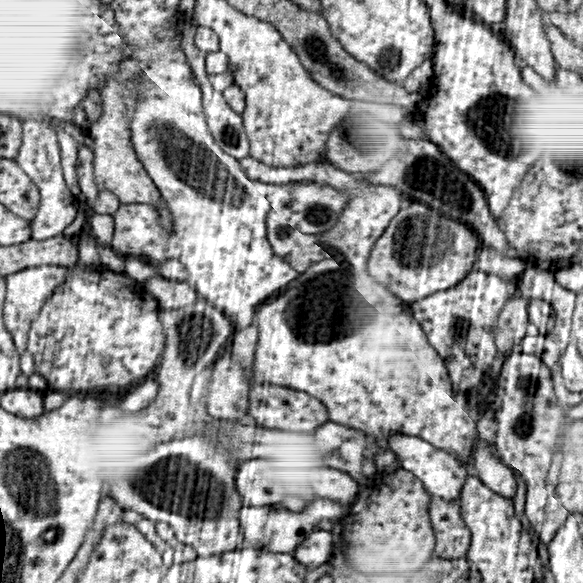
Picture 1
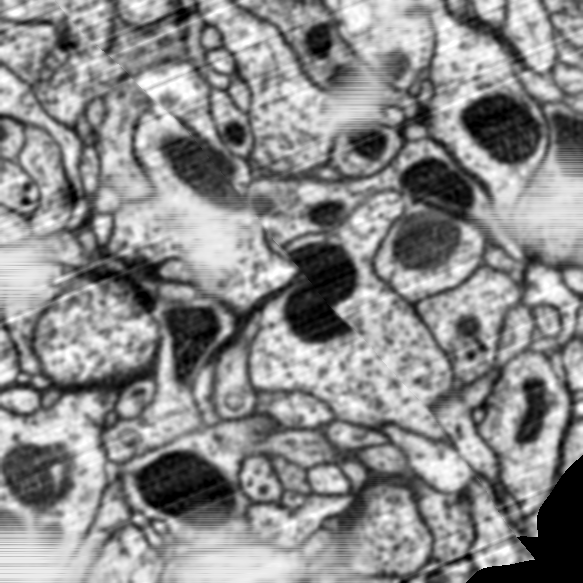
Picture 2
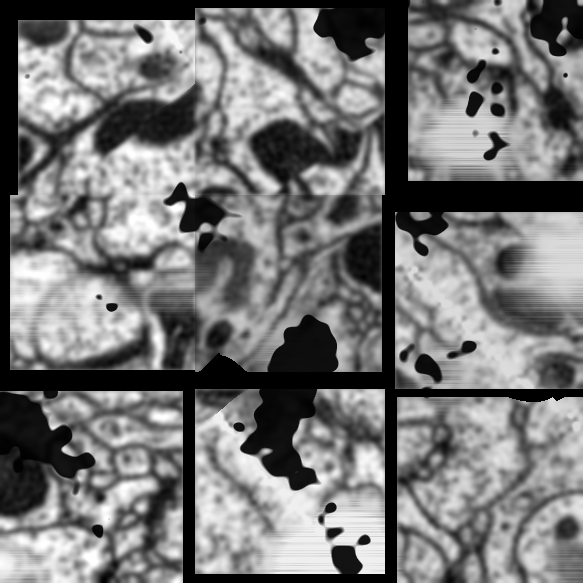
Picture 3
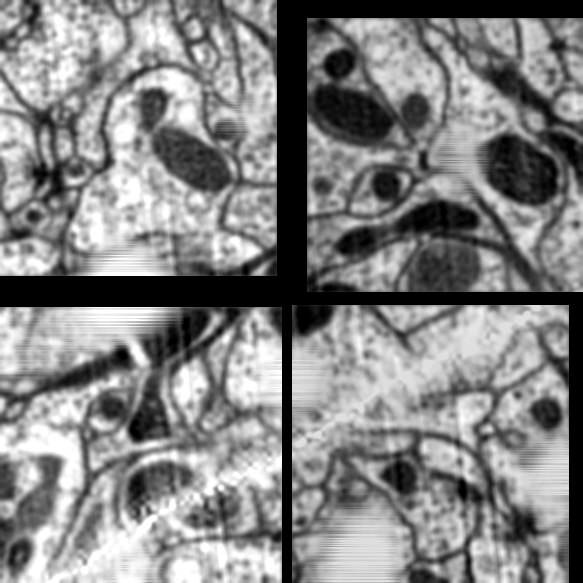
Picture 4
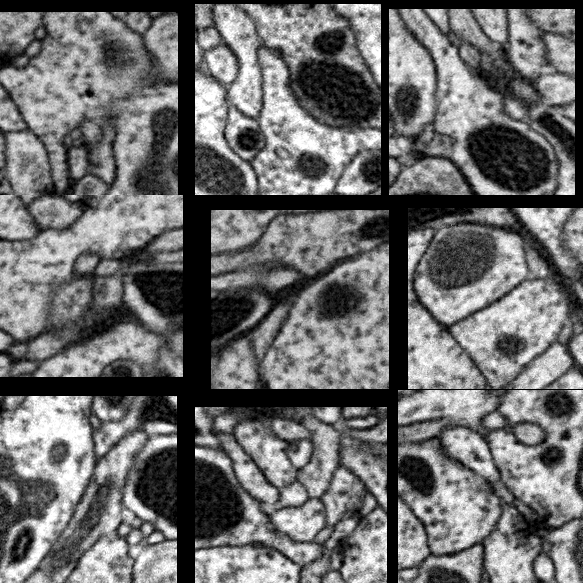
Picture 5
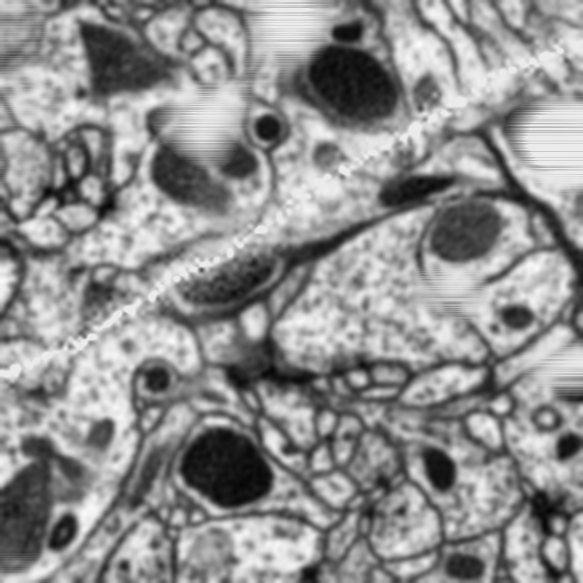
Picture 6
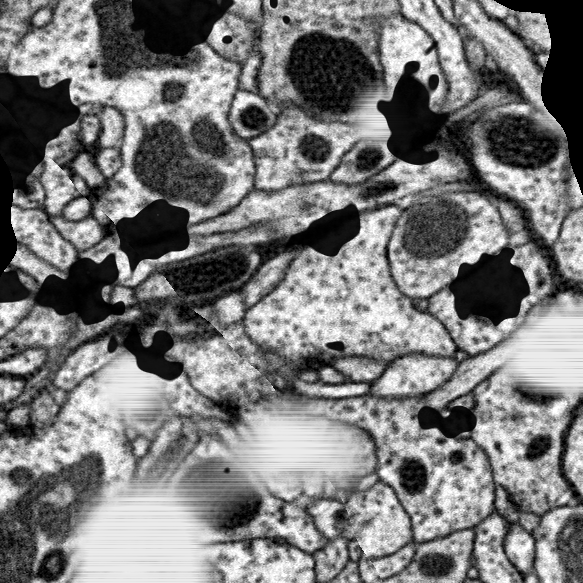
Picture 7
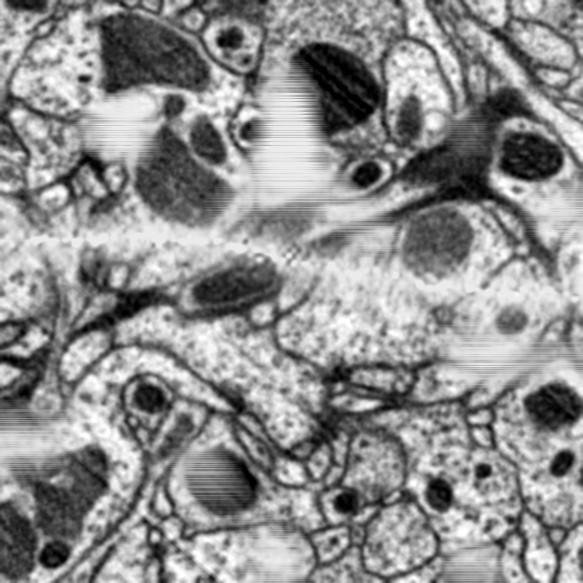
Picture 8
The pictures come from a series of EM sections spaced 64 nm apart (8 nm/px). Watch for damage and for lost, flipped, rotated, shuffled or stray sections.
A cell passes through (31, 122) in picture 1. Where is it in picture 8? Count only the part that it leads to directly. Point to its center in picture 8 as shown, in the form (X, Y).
(56, 148)

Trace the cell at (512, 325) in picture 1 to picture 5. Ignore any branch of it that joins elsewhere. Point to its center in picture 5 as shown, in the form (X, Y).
(536, 376)

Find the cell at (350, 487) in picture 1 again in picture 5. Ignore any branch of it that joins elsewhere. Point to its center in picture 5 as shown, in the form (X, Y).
(317, 476)

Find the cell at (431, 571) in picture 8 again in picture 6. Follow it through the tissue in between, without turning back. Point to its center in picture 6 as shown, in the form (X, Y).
(407, 570)

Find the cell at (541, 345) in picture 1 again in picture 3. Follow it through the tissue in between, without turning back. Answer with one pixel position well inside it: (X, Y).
(370, 468)

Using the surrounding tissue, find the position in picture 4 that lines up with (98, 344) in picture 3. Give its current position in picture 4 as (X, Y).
(77, 365)

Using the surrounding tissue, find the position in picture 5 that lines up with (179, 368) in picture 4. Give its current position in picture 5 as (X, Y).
(215, 362)

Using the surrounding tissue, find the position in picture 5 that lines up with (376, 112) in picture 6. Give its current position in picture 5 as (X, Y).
(358, 120)

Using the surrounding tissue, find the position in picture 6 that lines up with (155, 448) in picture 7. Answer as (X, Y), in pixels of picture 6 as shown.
(166, 421)

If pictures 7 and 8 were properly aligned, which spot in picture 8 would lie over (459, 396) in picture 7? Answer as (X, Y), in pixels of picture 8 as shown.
(481, 411)

